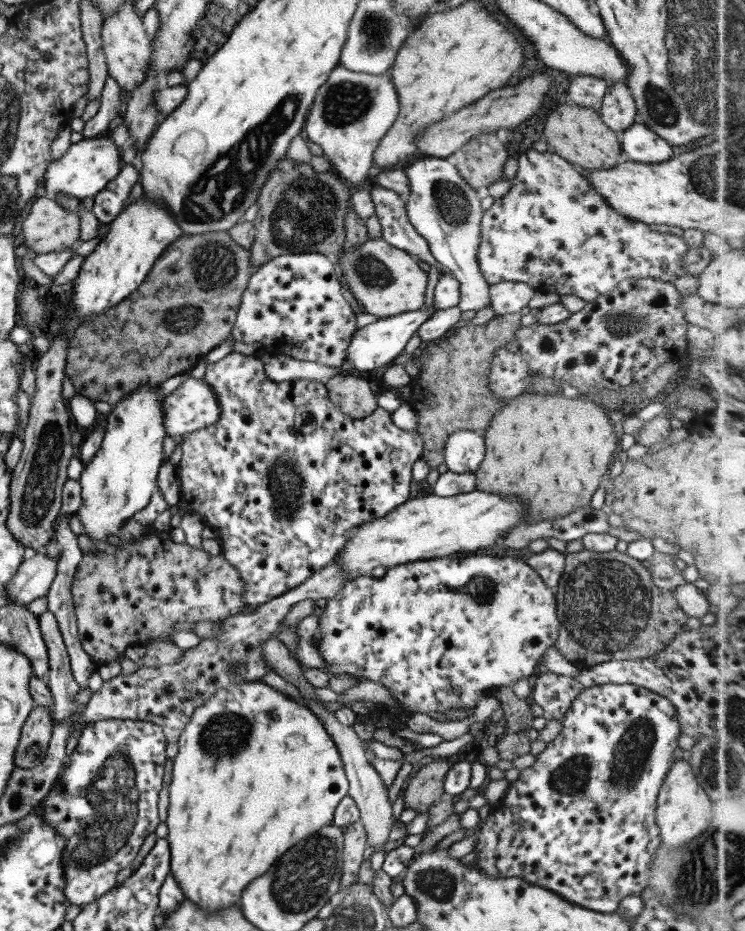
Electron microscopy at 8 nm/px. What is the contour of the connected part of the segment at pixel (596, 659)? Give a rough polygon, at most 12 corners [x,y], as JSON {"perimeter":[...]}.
{"perimeter":[[625,552],[564,555],[554,647],[662,651],[689,617]]}

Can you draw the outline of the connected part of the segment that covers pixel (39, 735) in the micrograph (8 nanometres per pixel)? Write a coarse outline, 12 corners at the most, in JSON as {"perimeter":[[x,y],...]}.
{"perimeter":[[49,707],[27,715],[13,755],[33,768],[45,756],[53,722]]}

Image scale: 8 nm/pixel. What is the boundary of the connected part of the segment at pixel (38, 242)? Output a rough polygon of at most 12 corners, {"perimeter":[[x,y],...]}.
{"perimeter":[[36,197],[19,221],[35,254],[79,242],[77,212]]}

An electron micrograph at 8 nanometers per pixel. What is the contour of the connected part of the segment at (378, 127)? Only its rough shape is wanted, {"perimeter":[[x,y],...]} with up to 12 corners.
{"perimeter":[[338,65],[302,126],[363,222],[377,143],[397,117],[389,71]]}

